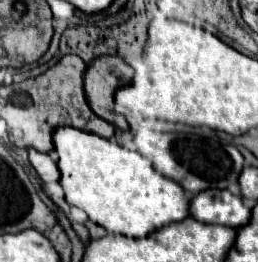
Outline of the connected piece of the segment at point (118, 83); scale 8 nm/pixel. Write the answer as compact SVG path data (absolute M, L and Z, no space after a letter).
M99 57L95 59L89 69L85 71L85 93L89 97L91 109L105 121L113 123L115 127L129 129L127 121L113 111L115 91L131 85L135 71L119 57Z

